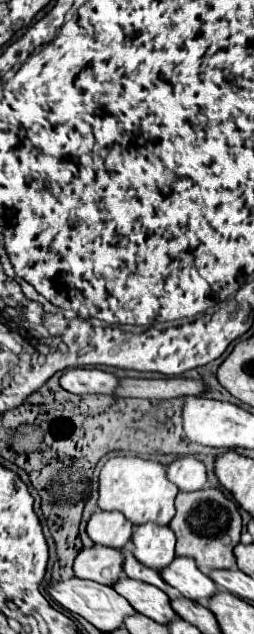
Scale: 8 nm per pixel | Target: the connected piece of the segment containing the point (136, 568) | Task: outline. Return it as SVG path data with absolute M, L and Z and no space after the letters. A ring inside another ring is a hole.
M124 547L122 553L124 553L124 559L126 559L126 563L124 563L124 573L126 573L128 577L138 579L138 581L144 581L144 583L150 583L150 585L162 589L170 599L180 599L180 597L182 597L174 587L170 587L170 585L162 579L162 575L160 575L158 571L154 571L154 569L150 569L150 567L144 567L142 563L138 563L138 561L134 559L130 547Z

